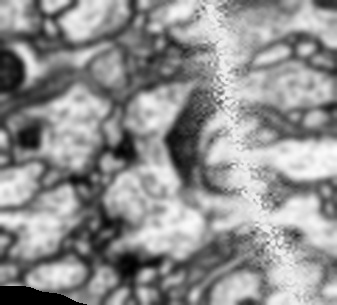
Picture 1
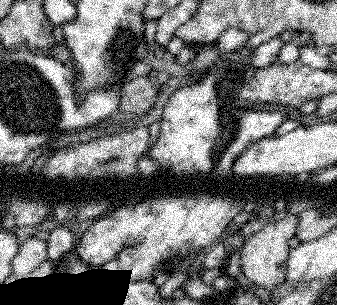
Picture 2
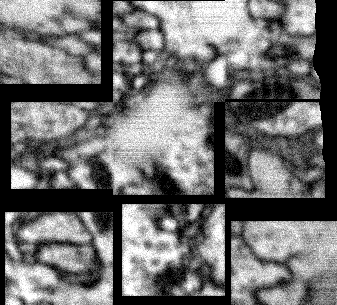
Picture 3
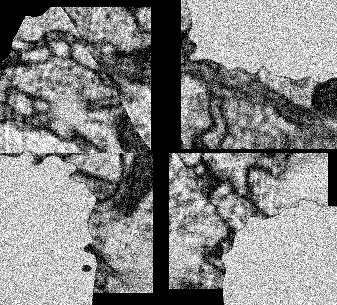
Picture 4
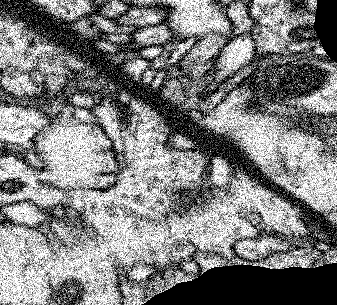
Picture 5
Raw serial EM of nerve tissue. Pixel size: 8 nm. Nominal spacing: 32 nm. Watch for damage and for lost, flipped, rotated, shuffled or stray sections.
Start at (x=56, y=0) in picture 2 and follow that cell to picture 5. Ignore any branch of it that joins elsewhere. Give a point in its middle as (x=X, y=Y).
(x=241, y=14)

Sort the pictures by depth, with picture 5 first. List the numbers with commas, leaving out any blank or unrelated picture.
5, 3, 1, 4, 2

